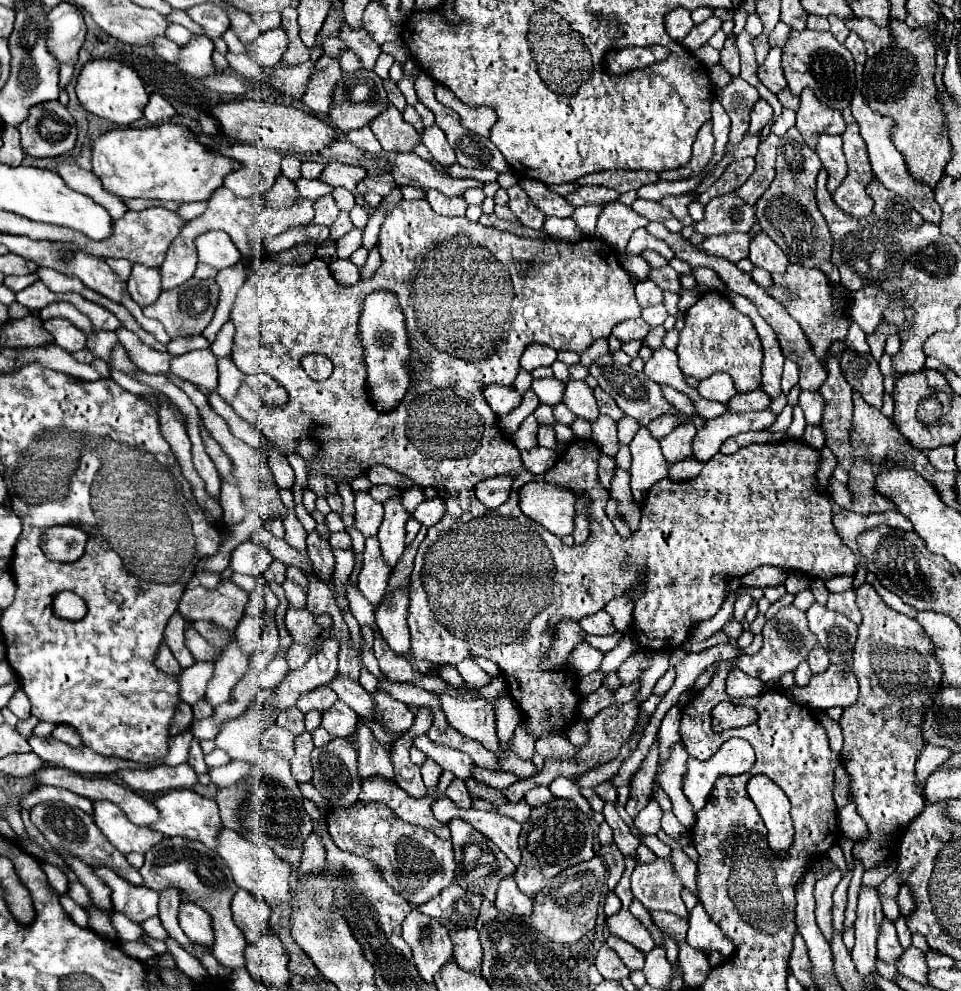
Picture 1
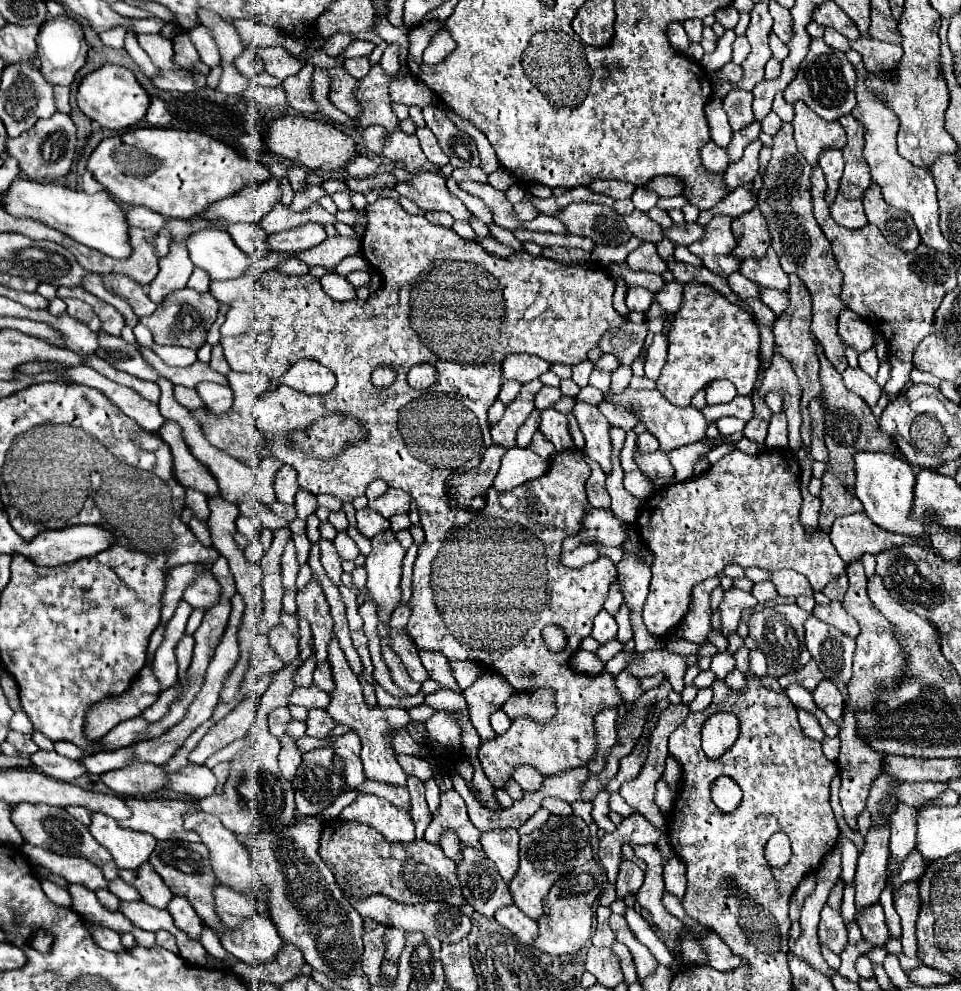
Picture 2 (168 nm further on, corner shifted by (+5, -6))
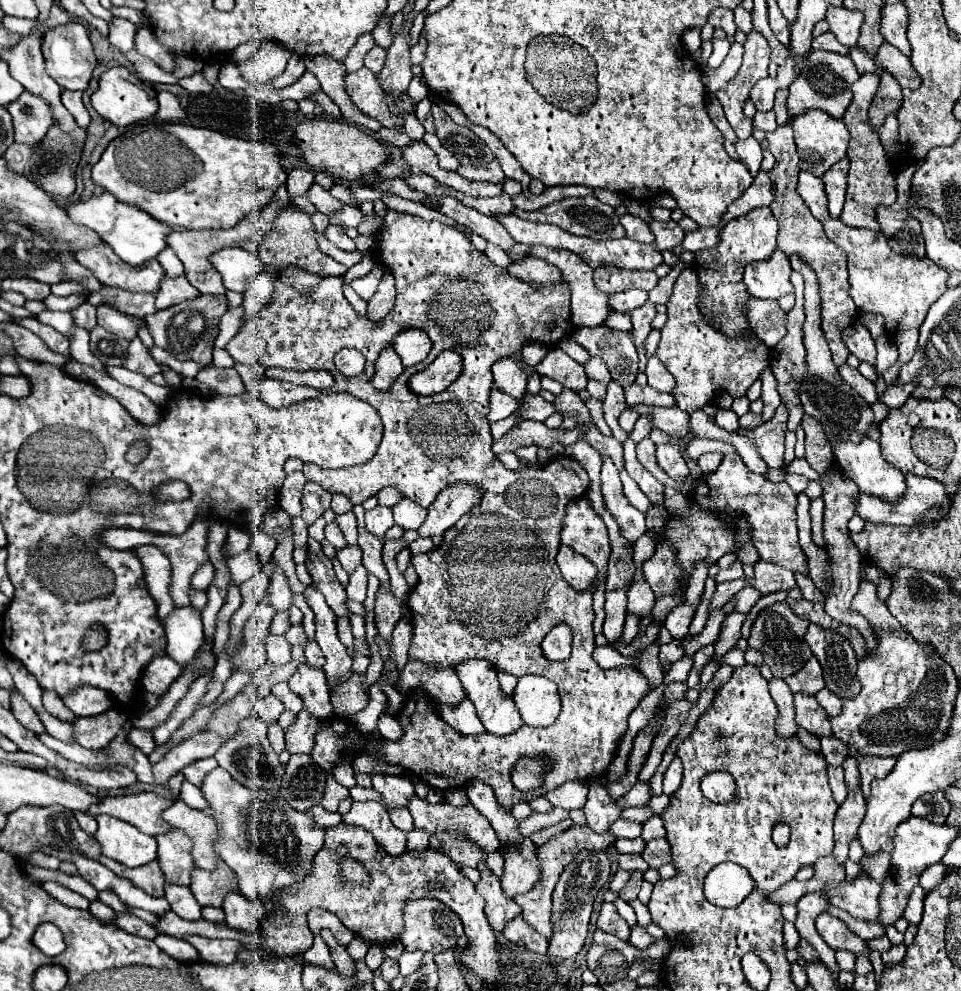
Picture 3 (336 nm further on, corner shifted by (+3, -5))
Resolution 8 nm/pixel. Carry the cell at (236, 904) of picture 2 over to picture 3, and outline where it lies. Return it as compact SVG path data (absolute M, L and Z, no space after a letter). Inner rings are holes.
M221 863L217 871L195 869L191 891L201 907L223 907L225 897L231 891L241 893L241 887L237 875L225 863Z

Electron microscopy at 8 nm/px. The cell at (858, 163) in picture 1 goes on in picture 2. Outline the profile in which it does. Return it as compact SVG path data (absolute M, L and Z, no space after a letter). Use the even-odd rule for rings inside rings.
M849 114L849 116L841 116L839 118L841 126L845 128L847 132L847 146L843 148L843 158L845 158L845 172L841 176L841 186L839 186L839 192L837 192L837 198L831 206L831 216L833 220L839 224L839 226L845 226L845 228L863 228L867 224L867 216L865 216L865 210L863 210L863 194L865 190L871 186L871 174L869 174L869 168L867 168L867 162L863 160L863 144L865 144L865 138L863 138L863 126Z

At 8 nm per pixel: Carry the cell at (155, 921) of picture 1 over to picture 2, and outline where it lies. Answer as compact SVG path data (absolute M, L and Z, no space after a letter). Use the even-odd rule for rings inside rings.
M157 932L155 936L157 936L157 944L159 944L159 946L171 950L173 954L179 954L177 944L175 944L175 936L173 936L173 934L169 934L169 932Z

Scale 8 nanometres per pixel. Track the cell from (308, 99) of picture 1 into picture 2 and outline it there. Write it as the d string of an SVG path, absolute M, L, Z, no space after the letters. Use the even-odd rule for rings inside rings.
M343 66L331 68L329 76L331 76L331 102L347 116L357 118L363 112L361 104L355 102L355 90L359 80L351 78Z

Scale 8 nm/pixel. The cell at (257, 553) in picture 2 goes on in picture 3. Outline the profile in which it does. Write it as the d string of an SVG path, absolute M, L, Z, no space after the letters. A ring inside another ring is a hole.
M247 549L235 557L227 557L227 563L229 563L229 571L233 571L235 585L241 585L245 579L249 579L261 571L261 563L257 561L253 549Z

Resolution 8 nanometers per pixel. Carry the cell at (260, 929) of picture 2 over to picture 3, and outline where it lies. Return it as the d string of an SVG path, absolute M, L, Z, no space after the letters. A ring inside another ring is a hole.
M229 893L223 903L223 911L225 925L241 933L253 933L253 929L267 919L267 911L265 907L261 907L259 901L249 901L245 895L239 893Z

